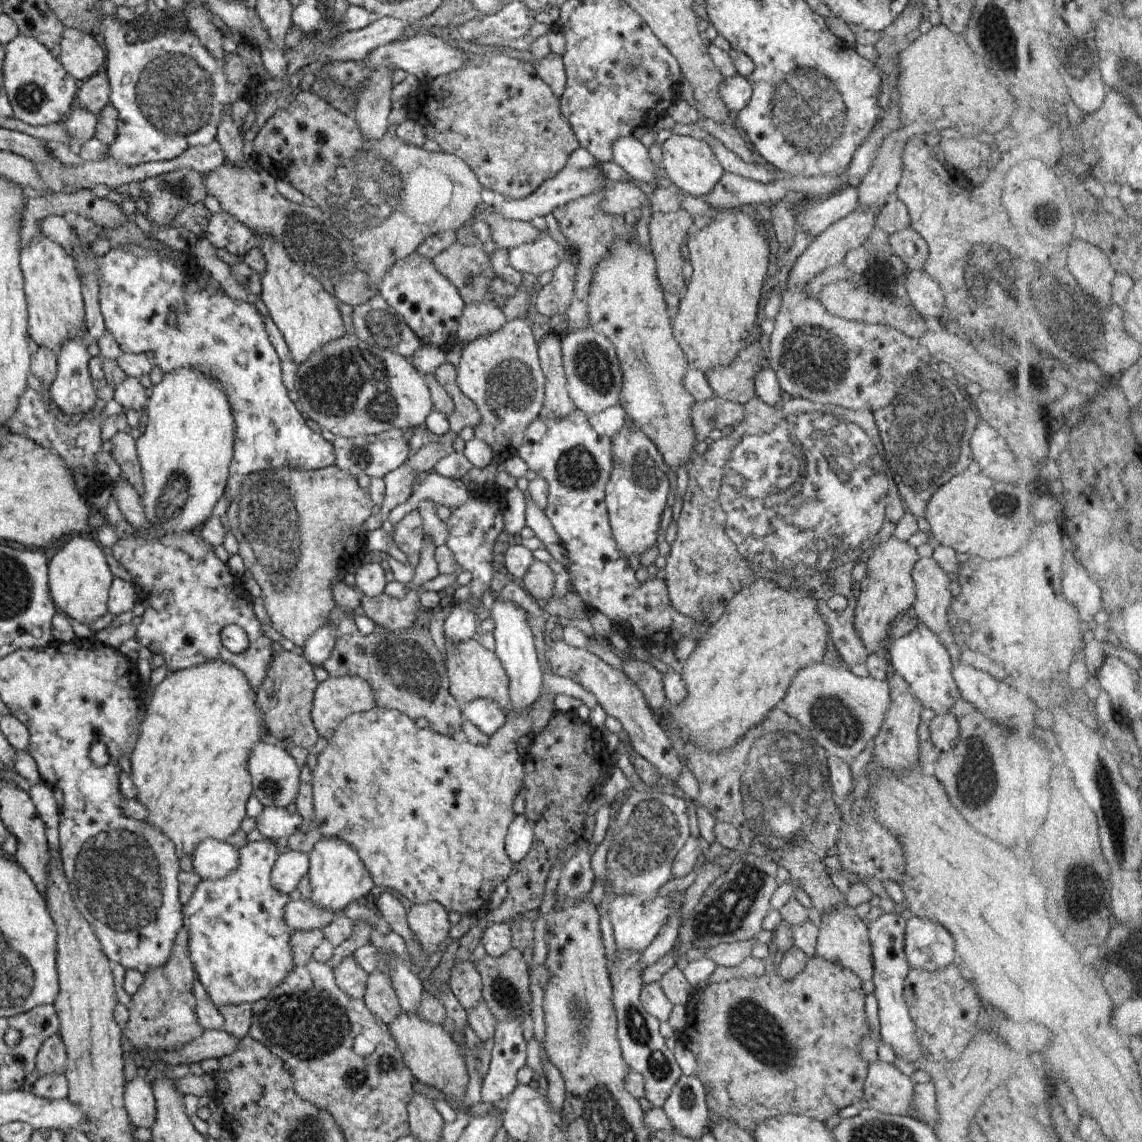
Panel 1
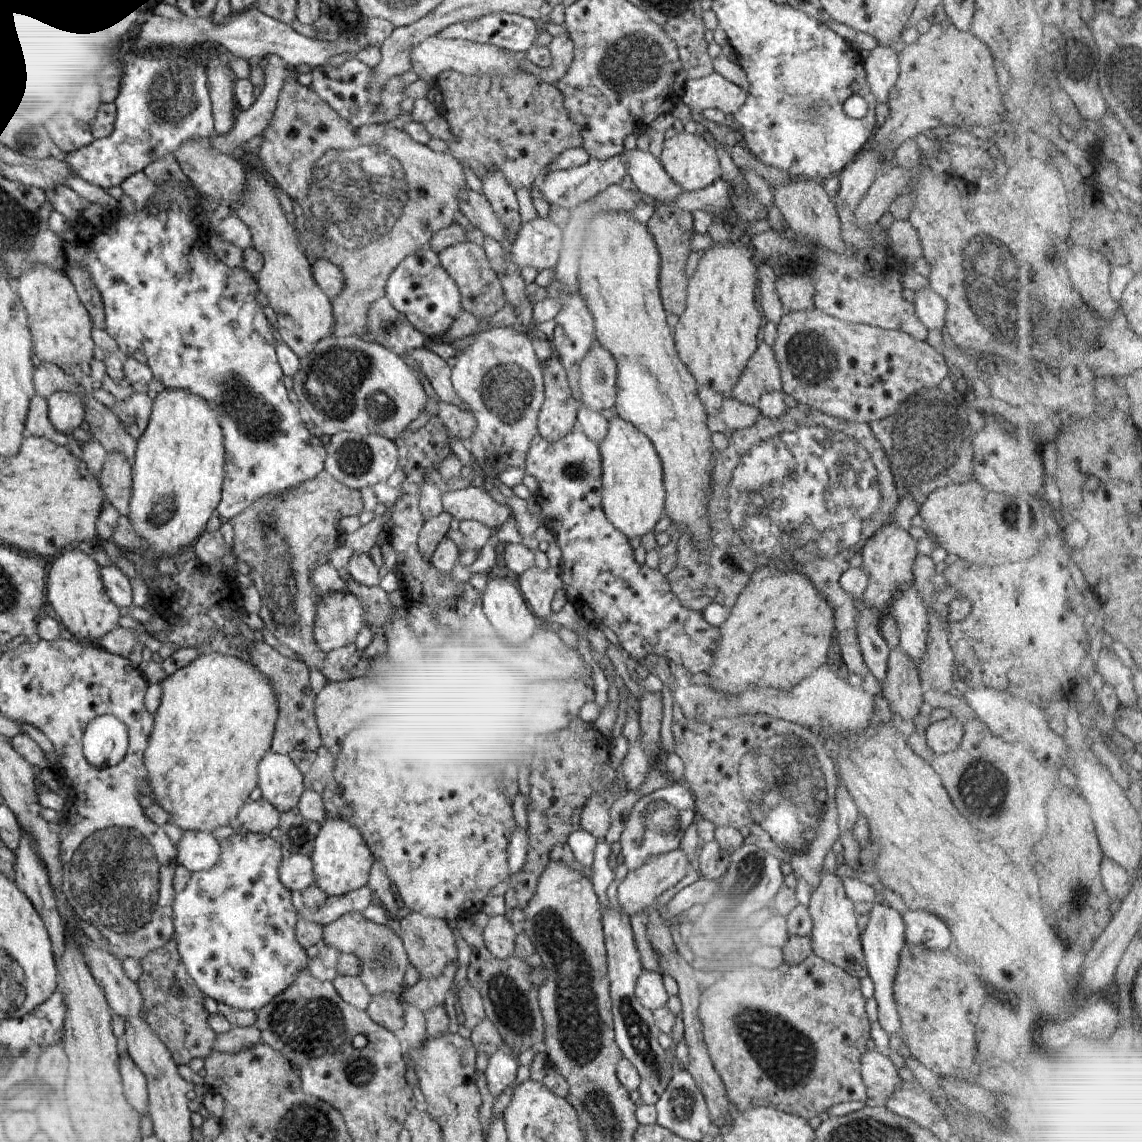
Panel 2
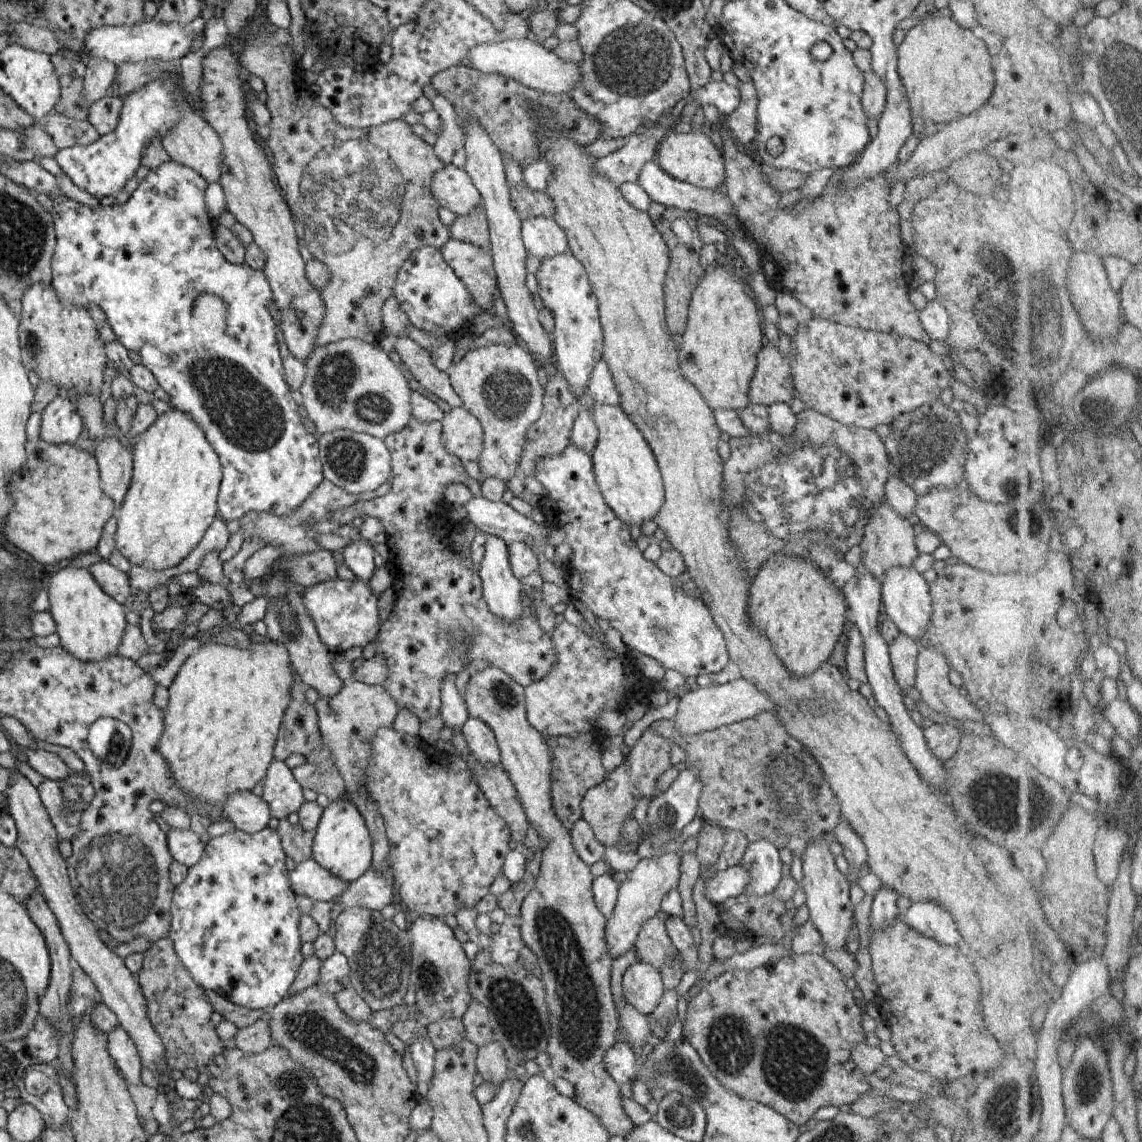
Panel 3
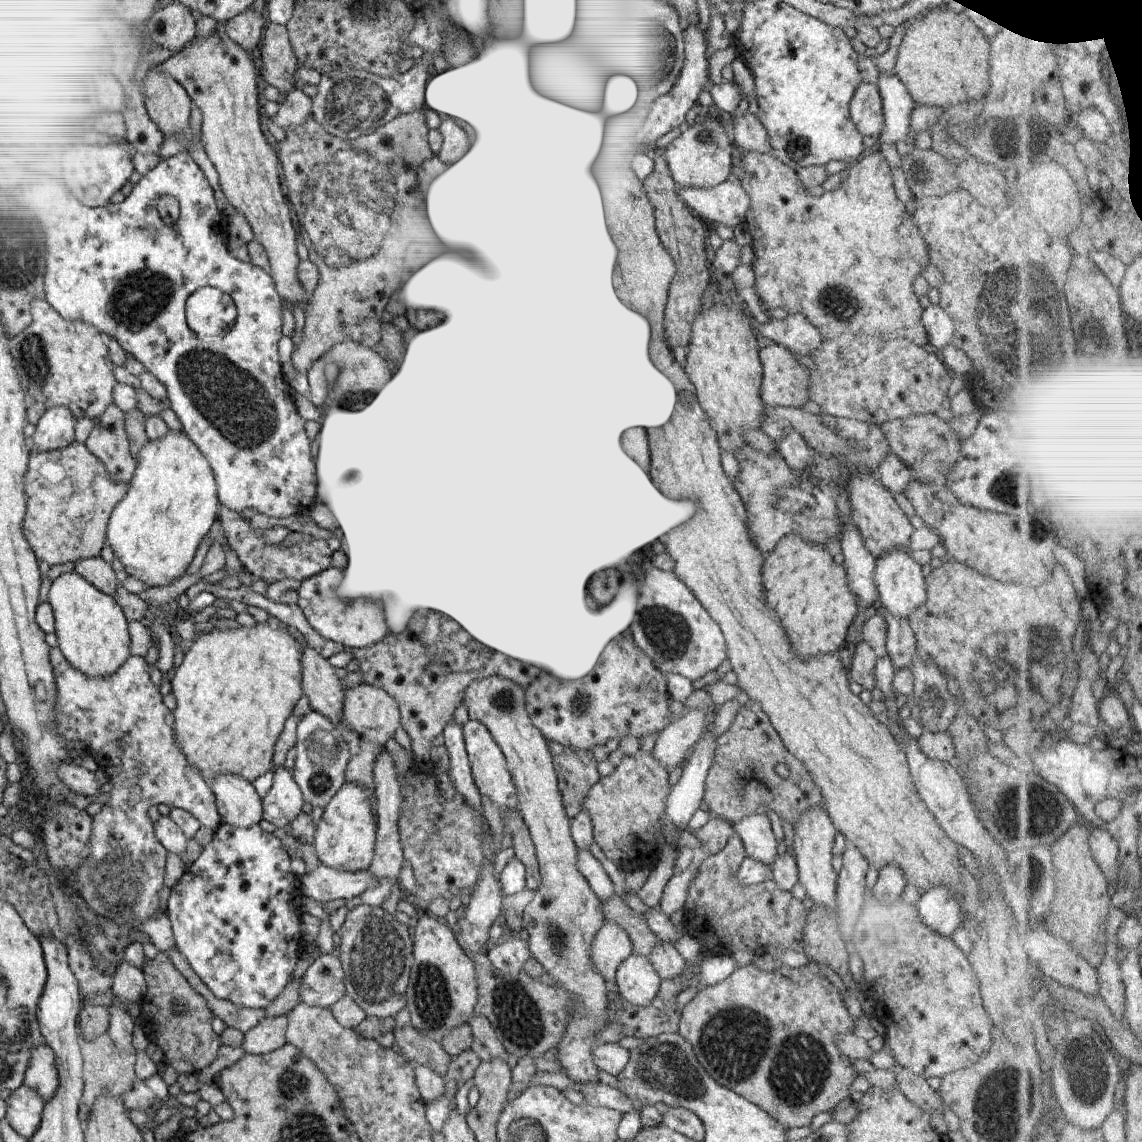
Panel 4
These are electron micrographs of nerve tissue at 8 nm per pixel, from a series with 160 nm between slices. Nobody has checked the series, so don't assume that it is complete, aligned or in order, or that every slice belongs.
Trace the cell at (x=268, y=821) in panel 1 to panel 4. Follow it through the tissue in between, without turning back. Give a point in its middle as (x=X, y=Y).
(x=238, y=802)

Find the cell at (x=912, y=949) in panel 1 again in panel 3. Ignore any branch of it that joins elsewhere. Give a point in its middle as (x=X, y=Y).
(x=930, y=918)

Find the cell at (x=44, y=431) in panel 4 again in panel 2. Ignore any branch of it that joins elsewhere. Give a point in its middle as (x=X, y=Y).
(x=66, y=411)

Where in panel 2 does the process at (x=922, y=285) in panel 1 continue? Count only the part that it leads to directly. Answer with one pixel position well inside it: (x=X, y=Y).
(x=931, y=309)

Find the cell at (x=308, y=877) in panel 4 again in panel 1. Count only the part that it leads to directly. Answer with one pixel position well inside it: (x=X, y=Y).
(x=292, y=867)

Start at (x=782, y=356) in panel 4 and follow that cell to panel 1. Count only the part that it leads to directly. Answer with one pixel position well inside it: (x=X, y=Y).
(x=737, y=383)

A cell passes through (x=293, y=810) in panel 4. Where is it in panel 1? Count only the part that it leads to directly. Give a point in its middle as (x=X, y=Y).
(x=276, y=776)

